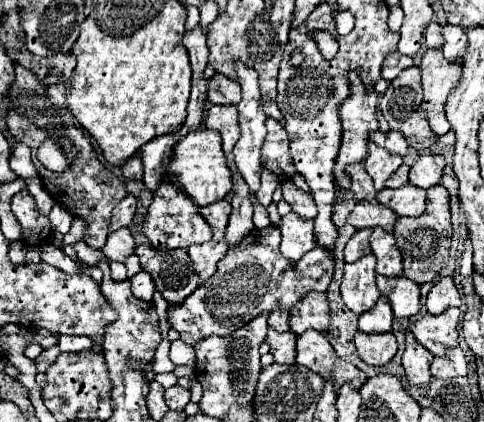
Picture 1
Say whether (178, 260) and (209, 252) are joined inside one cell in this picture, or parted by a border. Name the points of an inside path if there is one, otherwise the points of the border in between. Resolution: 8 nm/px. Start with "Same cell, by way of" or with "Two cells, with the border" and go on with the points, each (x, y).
Two cells, with the border (187, 250), (190, 262), (193, 264), (194, 267), (194, 274), (198, 275), (198, 286)

